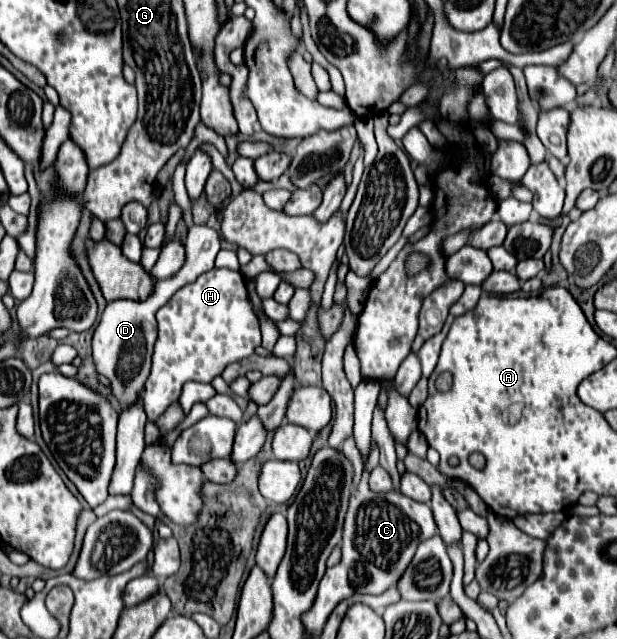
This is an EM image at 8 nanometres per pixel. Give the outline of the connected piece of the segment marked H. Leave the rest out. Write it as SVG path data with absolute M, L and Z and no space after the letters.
M214 267L202 273L196 281L178 289L172 299L158 309L156 321L158 339L154 343L152 371L144 387L144 411L150 421L180 397L184 383L210 383L230 363L254 355L256 347L260 347L258 317L240 271Z

